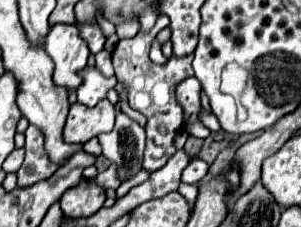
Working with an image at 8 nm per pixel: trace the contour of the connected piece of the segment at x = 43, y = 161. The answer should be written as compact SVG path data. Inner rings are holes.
M29 126L25 130L25 162L17 172L17 186L27 188L35 182L47 180L59 170L61 164L55 164L49 160L45 148L43 148L43 132L35 126Z

